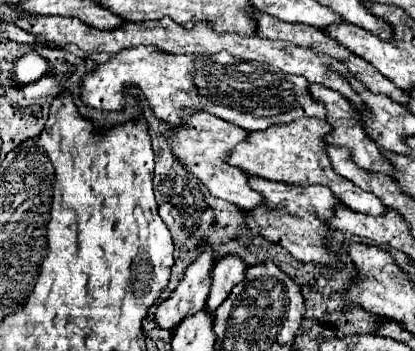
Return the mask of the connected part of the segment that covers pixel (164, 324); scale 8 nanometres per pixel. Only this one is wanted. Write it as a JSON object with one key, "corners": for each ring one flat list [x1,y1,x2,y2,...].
{"corners":[[202,246,200,256,186,268,184,280,180,286,172,292,172,296,158,306,156,312,156,326,162,330,174,330,186,316,192,316,200,310,204,310,208,292,210,292,210,272,212,272,214,260,210,246]]}

